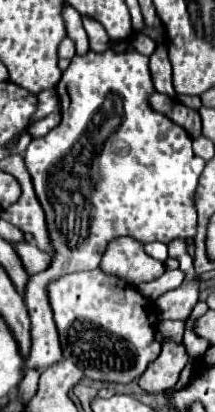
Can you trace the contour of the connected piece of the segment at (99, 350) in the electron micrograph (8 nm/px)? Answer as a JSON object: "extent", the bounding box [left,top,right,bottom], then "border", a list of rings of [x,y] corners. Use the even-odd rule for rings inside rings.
{"extent":[47,270,161,384],"border":[[[89,270],[57,278],[47,290],[63,358],[71,360],[87,378],[119,384],[137,382],[161,352],[161,344],[155,340],[155,304],[125,280]]]}

